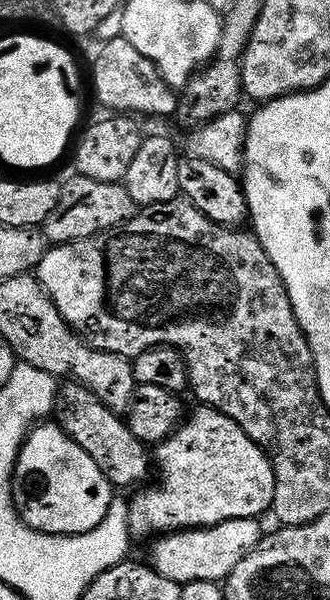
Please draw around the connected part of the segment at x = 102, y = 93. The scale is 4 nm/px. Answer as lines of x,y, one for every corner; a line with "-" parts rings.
115,35
99,44
100,52
92,63
92,91
102,106
112,113
135,113
137,116
165,116
176,114
177,92
158,73
158,69
130,41

